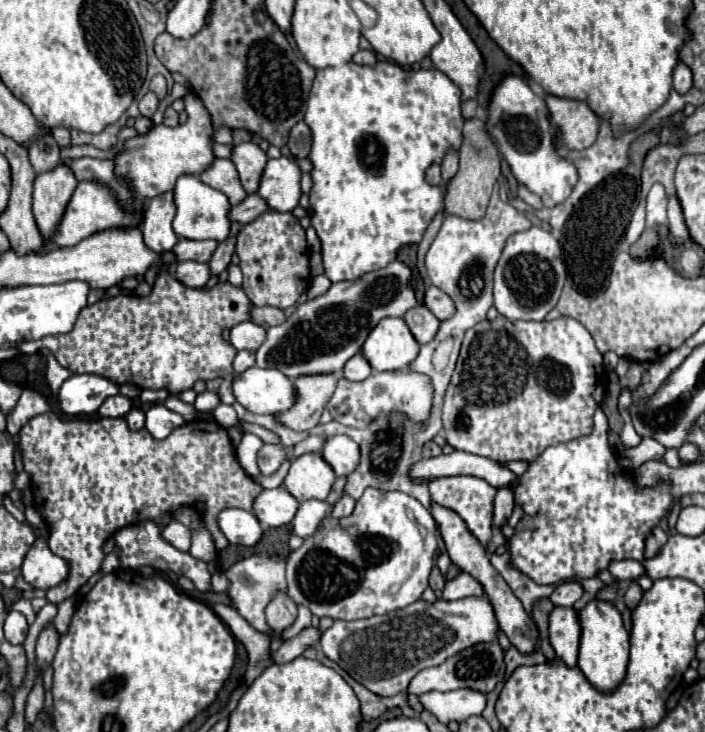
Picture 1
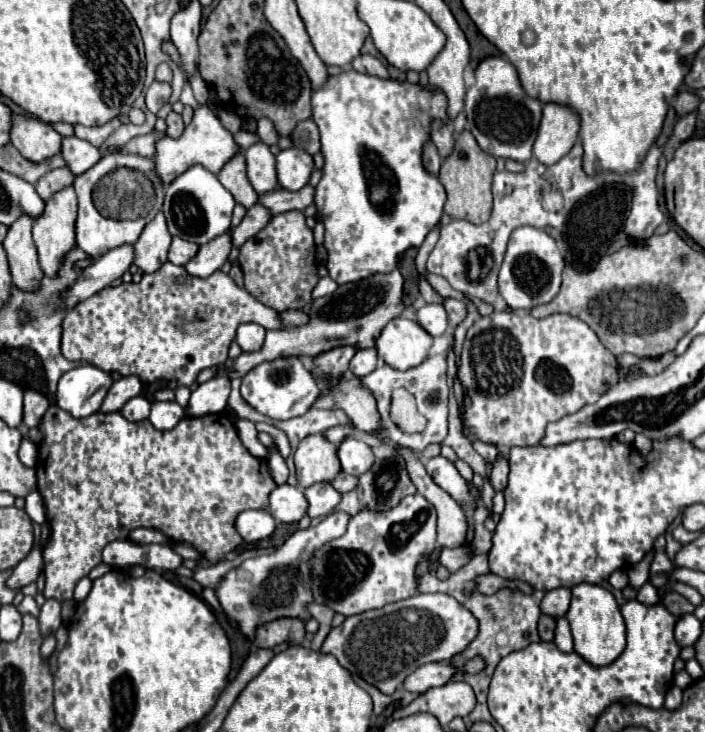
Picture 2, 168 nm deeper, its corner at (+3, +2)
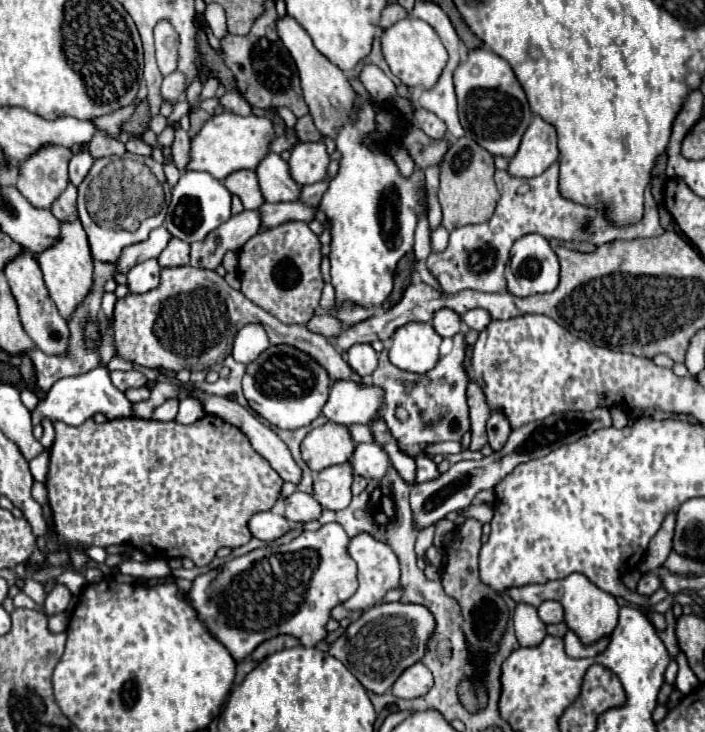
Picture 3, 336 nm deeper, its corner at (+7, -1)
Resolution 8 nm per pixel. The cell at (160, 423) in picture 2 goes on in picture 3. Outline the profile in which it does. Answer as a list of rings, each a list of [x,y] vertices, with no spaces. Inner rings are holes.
[[[168,399],[162,405],[154,407],[152,411],[152,419],[154,421],[174,421],[178,413],[178,401],[176,399]]]

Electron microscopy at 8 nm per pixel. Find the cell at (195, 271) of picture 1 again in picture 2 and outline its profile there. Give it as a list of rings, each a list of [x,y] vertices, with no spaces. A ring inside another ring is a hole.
[[[228,230],[220,236],[216,236],[214,240],[210,240],[208,244],[202,244],[198,248],[198,254],[186,264],[186,270],[192,276],[208,278],[212,272],[222,268],[222,264],[230,256],[230,250],[232,250],[232,236],[230,236],[230,230]]]

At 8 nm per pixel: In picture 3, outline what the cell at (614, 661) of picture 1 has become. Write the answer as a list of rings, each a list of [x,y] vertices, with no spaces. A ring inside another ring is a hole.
[[[572,573],[566,579],[548,581],[548,583],[542,583],[542,585],[510,587],[510,589],[504,591],[504,595],[508,595],[510,599],[514,599],[516,603],[528,603],[528,605],[534,605],[534,607],[536,607],[536,603],[546,601],[546,599],[560,601],[562,607],[564,607],[564,621],[566,621],[566,625],[578,635],[578,639],[584,645],[594,645],[602,637],[612,635],[612,631],[618,625],[618,609],[620,607],[618,607],[616,599],[610,593],[598,589],[592,581],[588,581],[580,573]]]

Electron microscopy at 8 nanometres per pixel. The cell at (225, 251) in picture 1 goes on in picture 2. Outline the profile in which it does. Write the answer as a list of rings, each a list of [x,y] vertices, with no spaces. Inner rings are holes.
[[[254,204],[252,208],[248,208],[244,220],[236,228],[232,228],[234,246],[242,246],[248,238],[256,236],[270,220],[272,220],[272,214],[264,204]]]

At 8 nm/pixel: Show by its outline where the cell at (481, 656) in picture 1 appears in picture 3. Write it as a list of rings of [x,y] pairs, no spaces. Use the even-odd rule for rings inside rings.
[[[414,663],[408,667],[392,687],[392,693],[402,699],[416,699],[428,693],[432,687],[432,673],[424,663]]]

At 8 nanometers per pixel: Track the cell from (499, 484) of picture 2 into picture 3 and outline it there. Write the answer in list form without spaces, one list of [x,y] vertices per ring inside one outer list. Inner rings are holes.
[[[494,411],[488,419],[488,445],[492,447],[492,451],[500,451],[500,447],[504,447],[506,439],[510,435],[510,425],[506,421],[506,417],[498,411]]]

